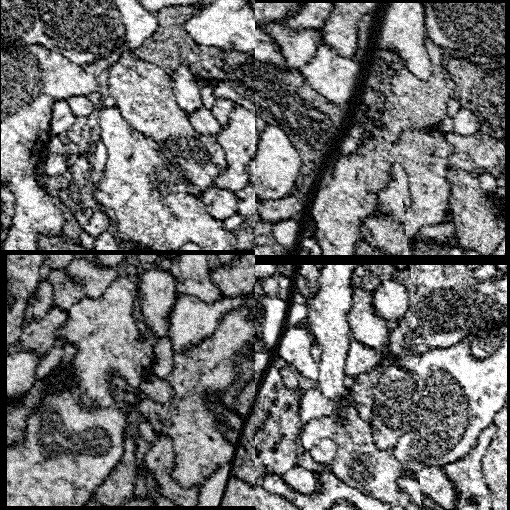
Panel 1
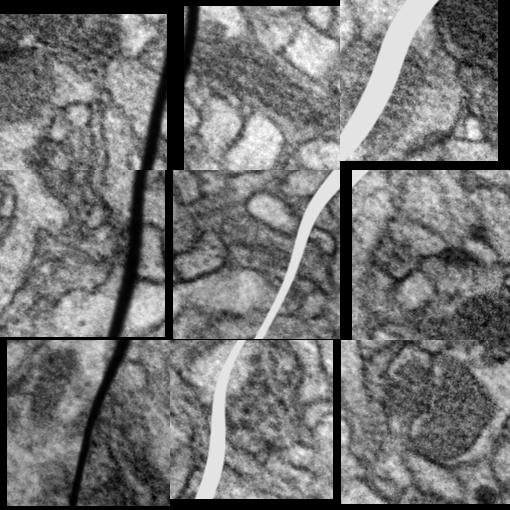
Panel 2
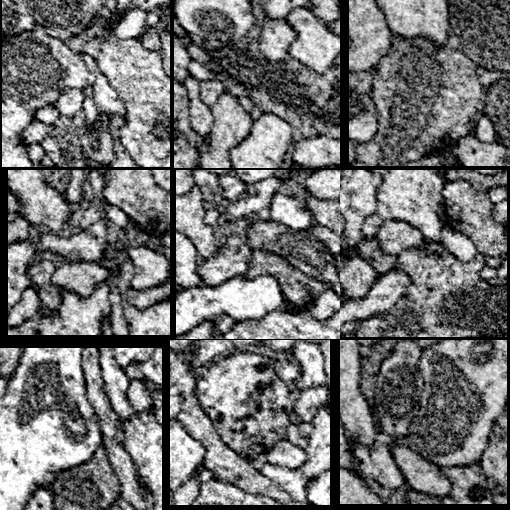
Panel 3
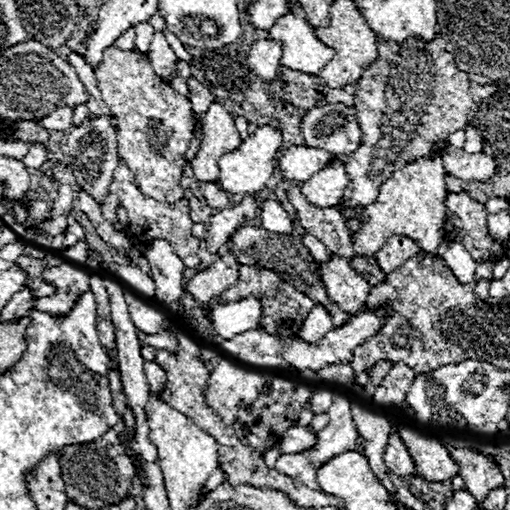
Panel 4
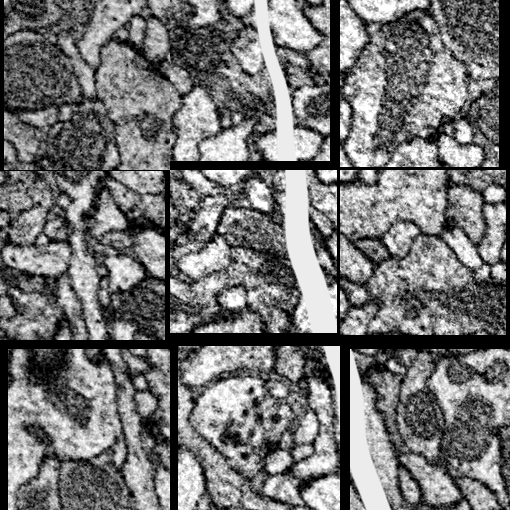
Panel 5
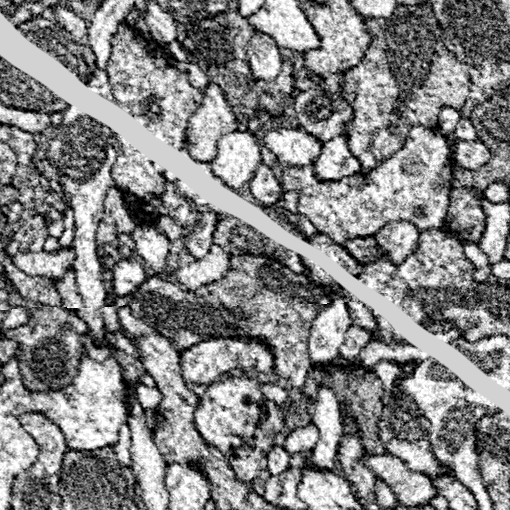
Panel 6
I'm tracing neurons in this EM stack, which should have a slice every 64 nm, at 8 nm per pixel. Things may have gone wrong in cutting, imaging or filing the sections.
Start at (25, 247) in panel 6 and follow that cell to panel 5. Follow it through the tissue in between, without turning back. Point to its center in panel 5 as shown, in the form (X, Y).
(24, 231)

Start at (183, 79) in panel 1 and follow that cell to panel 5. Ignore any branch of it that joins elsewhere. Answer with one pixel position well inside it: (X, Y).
(157, 41)

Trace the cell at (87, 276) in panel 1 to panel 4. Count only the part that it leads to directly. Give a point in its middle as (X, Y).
(63, 277)

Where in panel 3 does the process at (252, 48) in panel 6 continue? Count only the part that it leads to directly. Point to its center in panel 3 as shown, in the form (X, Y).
(277, 38)

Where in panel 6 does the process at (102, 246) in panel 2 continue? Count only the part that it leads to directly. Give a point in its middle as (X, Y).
(52, 265)

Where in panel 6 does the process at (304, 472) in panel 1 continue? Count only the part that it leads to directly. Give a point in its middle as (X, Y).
(278, 460)

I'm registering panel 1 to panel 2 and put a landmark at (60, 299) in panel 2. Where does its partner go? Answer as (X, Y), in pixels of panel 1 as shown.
(70, 309)

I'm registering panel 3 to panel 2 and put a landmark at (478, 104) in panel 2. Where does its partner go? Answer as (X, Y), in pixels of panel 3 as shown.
(493, 105)

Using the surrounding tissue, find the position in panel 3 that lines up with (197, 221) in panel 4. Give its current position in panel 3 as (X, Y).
(206, 209)

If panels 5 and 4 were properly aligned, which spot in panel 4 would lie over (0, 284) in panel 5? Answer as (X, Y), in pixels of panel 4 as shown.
(26, 266)

